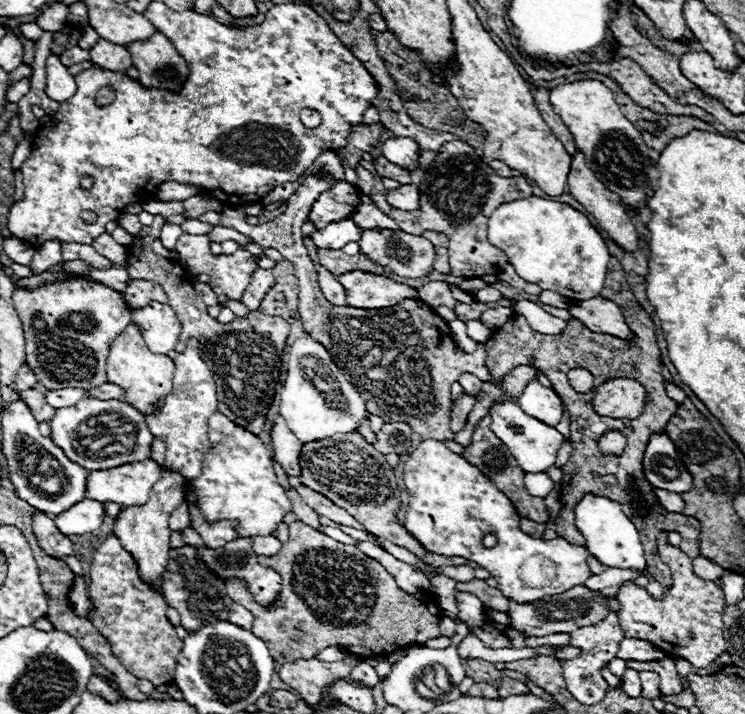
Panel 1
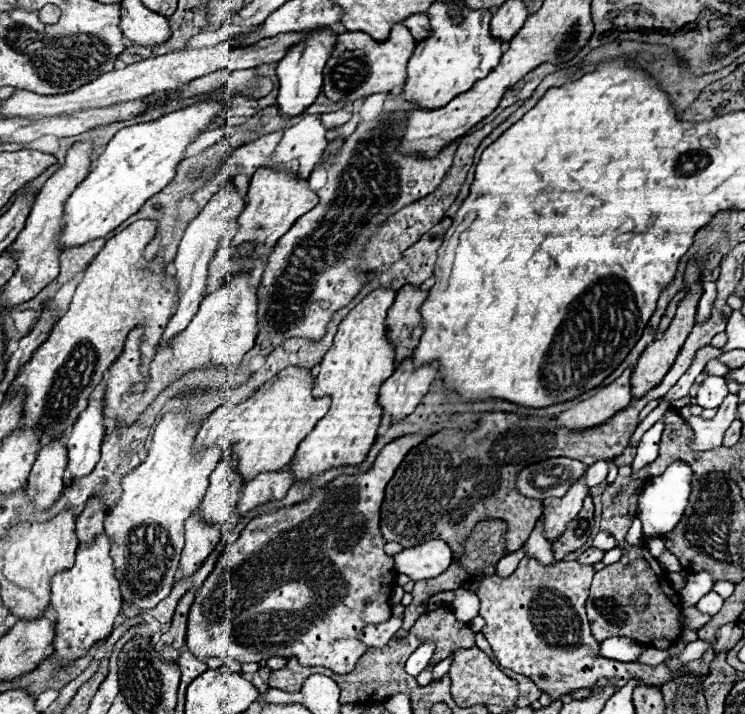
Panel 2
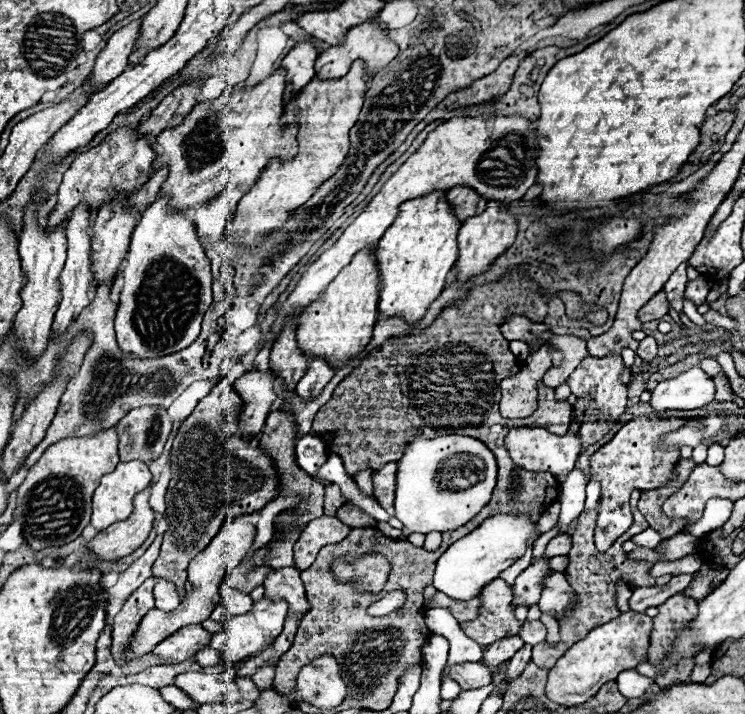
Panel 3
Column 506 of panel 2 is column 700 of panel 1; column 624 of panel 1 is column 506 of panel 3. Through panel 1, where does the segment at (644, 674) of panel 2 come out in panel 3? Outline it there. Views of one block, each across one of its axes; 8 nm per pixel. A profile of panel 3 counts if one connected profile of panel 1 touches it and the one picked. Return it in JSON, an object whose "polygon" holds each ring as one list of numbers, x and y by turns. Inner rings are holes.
{"polygon":[[492,580,486,588,482,588,480,592,482,608,478,612,478,618,460,624,466,636,470,636,482,646,488,646,508,636,516,636,524,622,516,620,514,608,510,608,512,596,514,590,504,580]]}

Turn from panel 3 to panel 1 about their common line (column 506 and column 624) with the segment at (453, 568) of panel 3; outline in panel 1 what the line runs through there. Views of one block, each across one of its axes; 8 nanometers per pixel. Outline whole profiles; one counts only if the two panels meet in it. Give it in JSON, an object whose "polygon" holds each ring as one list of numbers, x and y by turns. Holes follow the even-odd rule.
{"polygon":[[584,494,584,498,574,508,574,522,580,534,586,538,586,548,592,556,596,556,604,566,610,568,634,568,646,570,644,550,640,544,638,530,622,512,620,504,596,494]]}

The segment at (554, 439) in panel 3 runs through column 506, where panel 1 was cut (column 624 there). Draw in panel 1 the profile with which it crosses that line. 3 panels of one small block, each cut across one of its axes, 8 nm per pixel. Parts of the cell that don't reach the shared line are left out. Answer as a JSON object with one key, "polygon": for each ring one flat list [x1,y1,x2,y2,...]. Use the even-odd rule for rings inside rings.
{"polygon":[[610,430,598,440,598,450,602,454,620,456,624,452,624,448,626,448,626,436,622,432,618,432,618,430]]}

